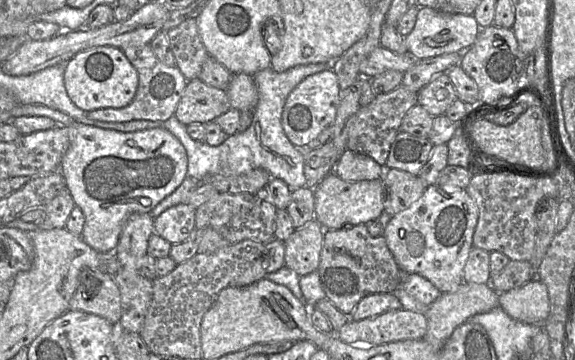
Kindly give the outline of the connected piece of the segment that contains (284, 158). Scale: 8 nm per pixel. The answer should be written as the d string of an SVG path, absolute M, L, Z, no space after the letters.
M332 63L302 64L284 72L277 72L271 66L253 75L258 91L258 103L250 126L241 133L228 136L218 145L211 146L205 141L192 139L186 125L175 115L164 122L164 128L171 132L184 146L188 156L187 175L195 180L203 180L206 176L220 174L237 176L255 169L266 170L271 177L284 180L291 189L306 186L304 174L304 155L287 137L282 126L282 113L291 91L307 76L332 69Z

